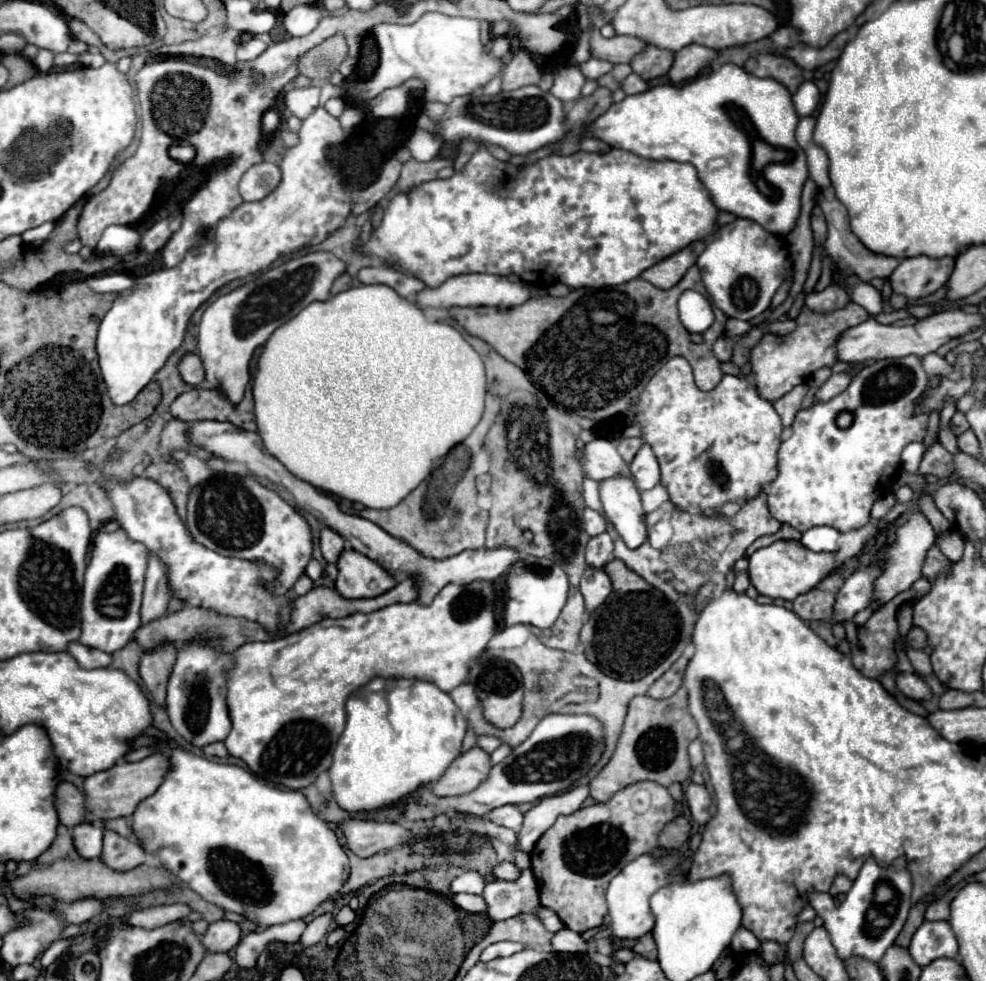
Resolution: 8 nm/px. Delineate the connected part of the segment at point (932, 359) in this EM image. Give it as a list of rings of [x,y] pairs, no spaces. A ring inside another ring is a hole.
[[[928,353],[926,357],[922,357],[922,369],[924,369],[926,373],[928,373],[928,371],[936,371],[936,373],[940,373],[940,375],[948,375],[950,379],[958,379],[958,377],[960,377],[960,373],[954,371],[954,369],[950,369],[948,363],[944,361],[944,357],[938,355],[938,353]]]

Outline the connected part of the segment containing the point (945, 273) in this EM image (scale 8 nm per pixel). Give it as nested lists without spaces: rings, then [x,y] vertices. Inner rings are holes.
[[[926,255],[908,257],[898,263],[890,275],[892,289],[910,299],[926,297],[946,285],[950,273],[954,271],[956,259],[932,259]]]

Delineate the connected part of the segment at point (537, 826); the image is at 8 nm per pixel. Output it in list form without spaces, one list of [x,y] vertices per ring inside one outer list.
[[[580,785],[580,787],[574,787],[566,793],[550,795],[550,797],[540,799],[524,815],[524,825],[518,833],[518,847],[530,853],[532,847],[538,843],[540,835],[544,835],[544,831],[548,831],[554,825],[556,817],[570,815],[570,813],[578,811],[588,795],[590,795],[590,787]]]

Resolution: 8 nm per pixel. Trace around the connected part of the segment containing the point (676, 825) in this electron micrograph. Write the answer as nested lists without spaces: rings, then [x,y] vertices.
[[[676,817],[672,819],[664,829],[662,833],[658,835],[658,843],[662,847],[668,847],[668,849],[678,849],[682,845],[686,845],[690,839],[690,823],[686,817]]]

